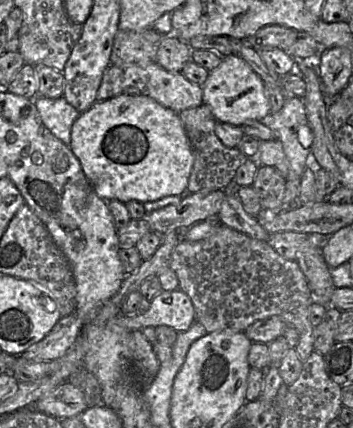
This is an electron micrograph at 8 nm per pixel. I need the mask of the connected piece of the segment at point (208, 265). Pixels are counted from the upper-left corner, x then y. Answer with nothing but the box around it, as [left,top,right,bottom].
[170,223,314,363]

